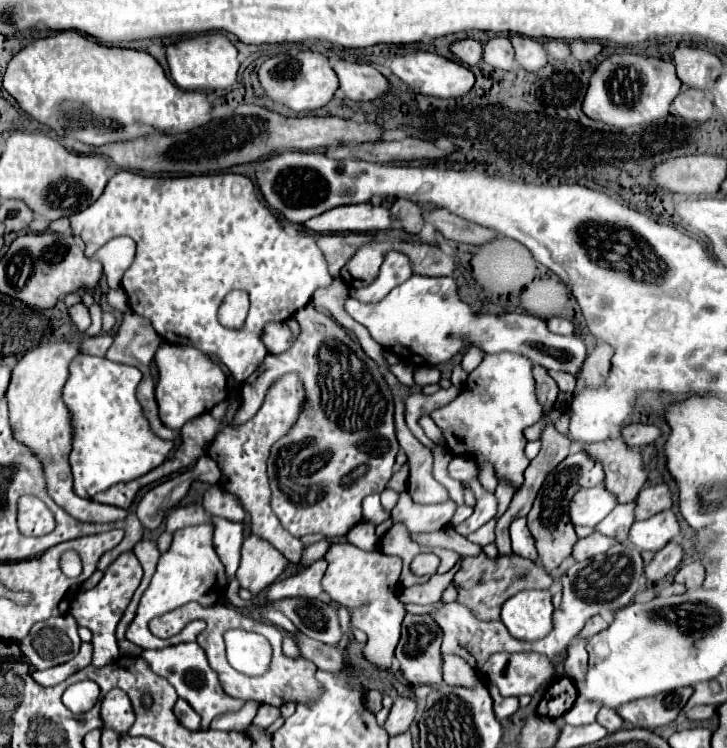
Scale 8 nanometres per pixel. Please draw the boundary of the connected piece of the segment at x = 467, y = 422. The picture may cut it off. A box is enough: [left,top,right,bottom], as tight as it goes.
[431,352,545,488]

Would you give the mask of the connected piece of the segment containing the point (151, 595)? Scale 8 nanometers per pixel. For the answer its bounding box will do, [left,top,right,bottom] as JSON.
[125,524,227,648]

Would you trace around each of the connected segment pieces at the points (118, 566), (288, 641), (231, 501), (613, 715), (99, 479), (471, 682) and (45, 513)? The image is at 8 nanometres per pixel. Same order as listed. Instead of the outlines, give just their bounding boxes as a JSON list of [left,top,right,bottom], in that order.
[[69,552,143,668],[283,634,301,658],[203,484,245,522],[597,708,623,732],[63,356,173,498],[443,656,477,690],[18,496,55,528]]

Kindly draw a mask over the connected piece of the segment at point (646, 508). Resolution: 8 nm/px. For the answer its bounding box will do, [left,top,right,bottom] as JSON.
[637,484,673,520]

